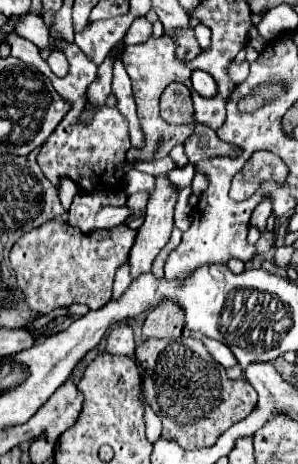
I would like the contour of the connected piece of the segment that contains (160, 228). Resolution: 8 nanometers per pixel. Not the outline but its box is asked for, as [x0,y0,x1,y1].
[130,175,178,279]

